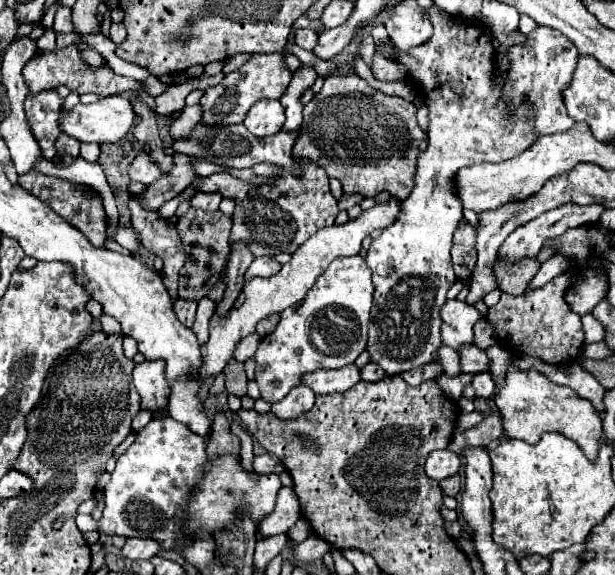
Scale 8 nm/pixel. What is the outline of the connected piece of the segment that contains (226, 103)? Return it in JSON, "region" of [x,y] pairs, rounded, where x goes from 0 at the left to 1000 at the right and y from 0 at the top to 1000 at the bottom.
{"region":[[[459,92],[407,96],[403,106],[393,117],[371,127],[351,151],[341,151],[341,155],[332,158],[332,169],[325,172],[325,183],[332,186],[328,210],[338,214],[338,217],[393,214],[403,190],[416,176],[423,176],[423,172],[455,172],[459,162],[465,158],[472,137],[475,137],[475,123],[468,120]]]}

